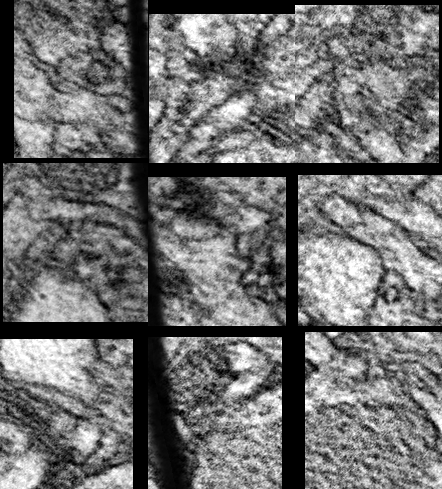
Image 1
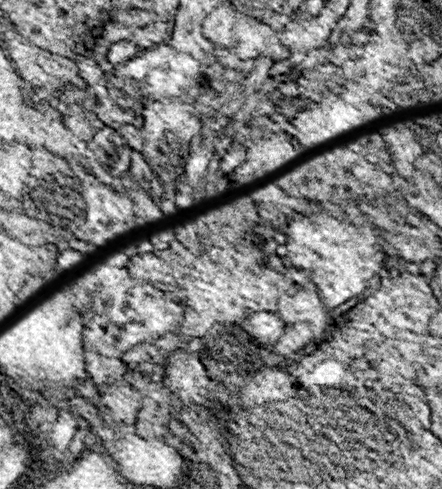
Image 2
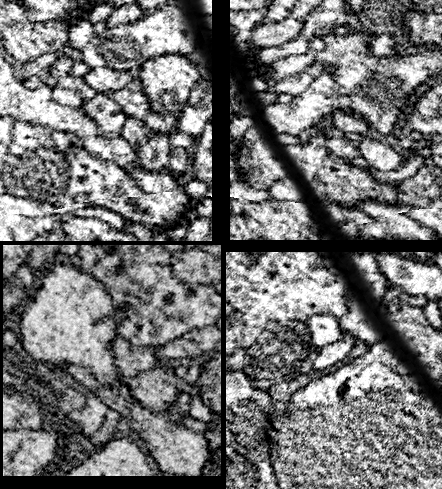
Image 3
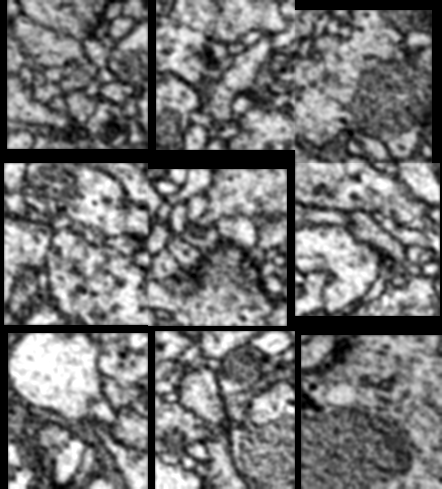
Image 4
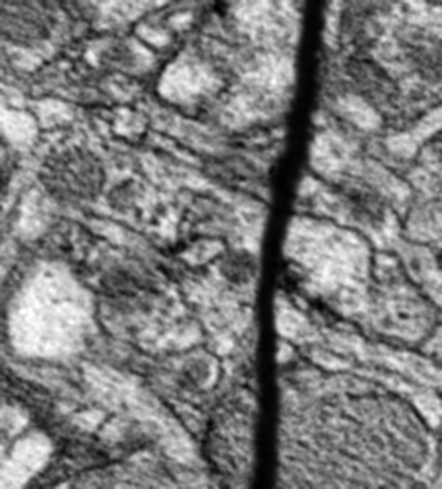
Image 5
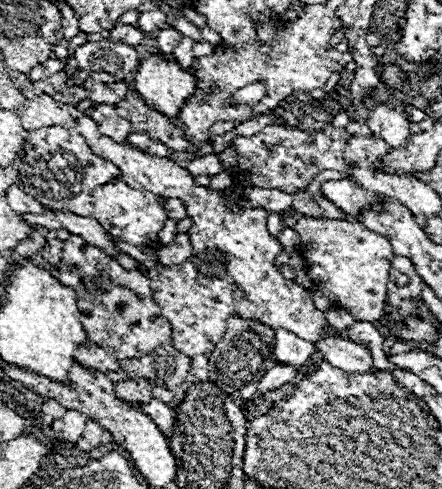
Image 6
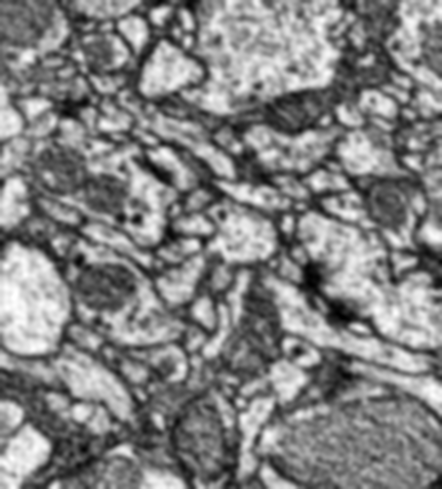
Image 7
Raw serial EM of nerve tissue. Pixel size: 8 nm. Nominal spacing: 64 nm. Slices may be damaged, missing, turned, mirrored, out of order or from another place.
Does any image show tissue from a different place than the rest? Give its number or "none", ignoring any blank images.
none

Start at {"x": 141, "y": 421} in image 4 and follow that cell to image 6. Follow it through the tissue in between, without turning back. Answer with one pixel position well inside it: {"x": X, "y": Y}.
{"x": 138, "y": 390}

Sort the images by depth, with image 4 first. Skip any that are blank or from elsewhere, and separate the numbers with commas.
4, 2, 3, 1, 6, 5, 7

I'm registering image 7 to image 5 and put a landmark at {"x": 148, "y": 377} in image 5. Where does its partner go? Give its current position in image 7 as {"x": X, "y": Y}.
{"x": 121, "y": 374}

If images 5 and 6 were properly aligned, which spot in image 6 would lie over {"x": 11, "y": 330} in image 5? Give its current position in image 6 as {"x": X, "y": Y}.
{"x": 0, "y": 329}

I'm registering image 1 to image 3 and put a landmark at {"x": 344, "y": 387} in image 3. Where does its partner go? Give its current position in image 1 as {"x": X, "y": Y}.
{"x": 268, "y": 409}

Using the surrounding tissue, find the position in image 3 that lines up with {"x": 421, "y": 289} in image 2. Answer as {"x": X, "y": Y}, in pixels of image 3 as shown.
{"x": 421, "y": 323}

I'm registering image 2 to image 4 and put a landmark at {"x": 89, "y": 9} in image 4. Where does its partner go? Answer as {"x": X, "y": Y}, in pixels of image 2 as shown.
{"x": 87, "y": 33}

